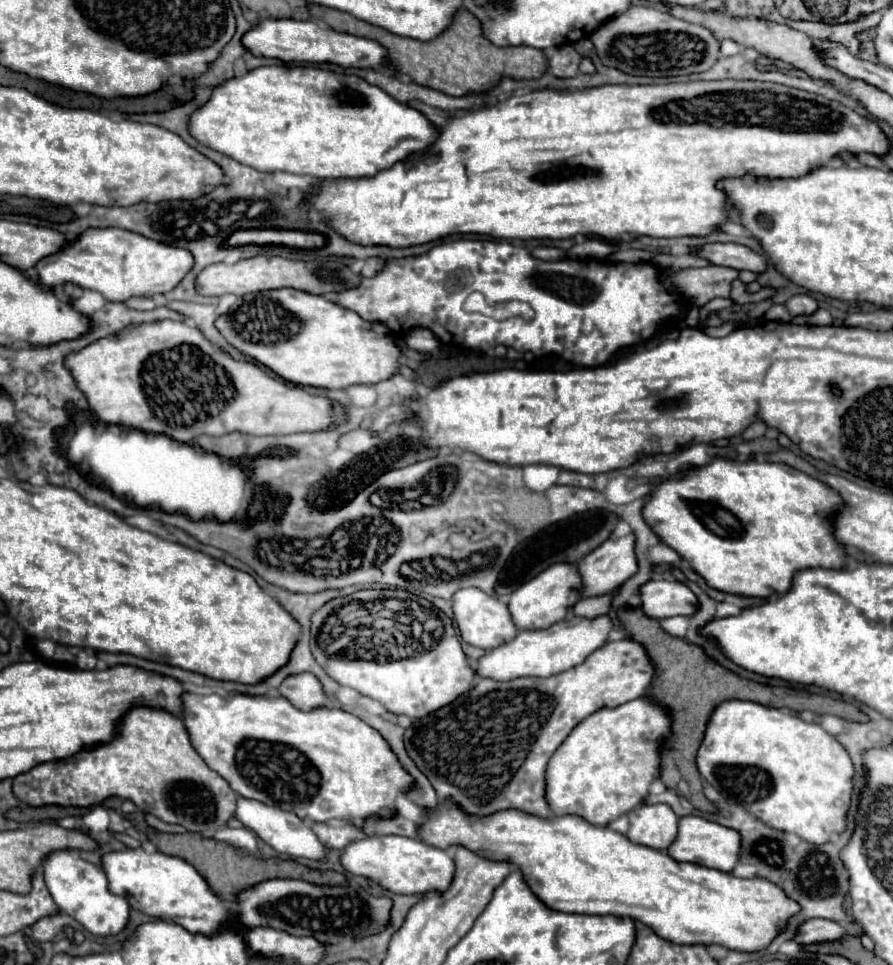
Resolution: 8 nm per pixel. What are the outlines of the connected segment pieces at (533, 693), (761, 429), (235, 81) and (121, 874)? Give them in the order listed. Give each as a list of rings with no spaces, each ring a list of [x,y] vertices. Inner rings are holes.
[[[623,639],[623,641],[613,641],[613,643],[607,643],[603,645],[601,649],[593,651],[581,665],[575,665],[573,669],[567,669],[565,673],[559,673],[559,675],[553,675],[553,677],[519,677],[519,679],[513,679],[513,681],[493,681],[493,679],[475,679],[473,681],[473,689],[469,689],[467,693],[459,695],[453,703],[421,717],[413,727],[405,729],[405,735],[403,735],[403,743],[405,743],[405,749],[407,749],[407,755],[415,761],[415,765],[419,767],[419,771],[429,779],[429,783],[433,785],[433,789],[437,791],[437,797],[439,801],[445,801],[447,797],[451,797],[453,801],[457,801],[467,813],[473,813],[473,815],[489,815],[489,813],[495,813],[495,811],[501,811],[501,809],[521,809],[525,813],[533,813],[537,817],[549,817],[551,811],[549,811],[549,805],[545,801],[545,767],[551,759],[551,755],[555,753],[555,749],[565,741],[565,737],[585,719],[589,717],[591,713],[603,709],[603,707],[619,707],[627,701],[633,701],[633,699],[639,699],[645,695],[647,687],[651,685],[651,679],[653,679],[653,667],[651,667],[651,661],[645,653],[645,649],[641,649],[641,645],[637,645],[633,639]]]
[[[753,421],[753,425],[749,425],[745,431],[743,431],[743,439],[757,439],[757,437],[761,437],[763,433],[765,433],[765,429],[767,429],[767,425],[763,423],[763,421]]]
[[[271,65],[271,67],[257,67],[247,71],[241,77],[231,77],[225,83],[217,85],[209,97],[209,101],[195,109],[187,121],[189,125],[189,135],[199,141],[201,145],[219,151],[243,165],[249,165],[257,171],[287,171],[287,173],[295,173],[295,175],[311,175],[311,177],[319,177],[319,179],[337,179],[337,177],[371,177],[381,169],[389,169],[389,165],[395,165],[397,161],[403,161],[405,157],[409,157],[409,153],[413,151],[421,151],[427,149],[435,137],[437,131],[435,127],[423,117],[423,113],[419,113],[417,109],[403,105],[399,101],[393,101],[393,97],[389,97],[385,91],[377,89],[375,85],[369,85],[367,81],[355,77],[355,75],[345,75],[345,73],[333,73],[327,69],[319,69],[319,67],[287,67],[287,65]]]
[[[141,847],[111,851],[101,857],[101,869],[107,875],[109,891],[123,895],[129,905],[155,919],[173,921],[191,933],[213,935],[227,925],[233,909],[221,905],[219,897],[209,889],[205,879],[187,861],[165,855],[161,851],[147,853]]]

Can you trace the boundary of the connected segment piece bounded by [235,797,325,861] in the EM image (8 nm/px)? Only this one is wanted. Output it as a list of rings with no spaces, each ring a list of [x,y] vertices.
[[[239,797],[237,809],[235,809],[235,819],[239,819],[247,829],[255,831],[265,843],[269,843],[279,853],[285,853],[285,855],[291,855],[291,857],[319,859],[319,861],[325,859],[323,843],[315,837],[309,823],[301,821],[295,813],[289,813],[289,811],[283,811],[283,809],[277,809],[277,807],[271,807],[271,805],[261,805],[261,801]]]

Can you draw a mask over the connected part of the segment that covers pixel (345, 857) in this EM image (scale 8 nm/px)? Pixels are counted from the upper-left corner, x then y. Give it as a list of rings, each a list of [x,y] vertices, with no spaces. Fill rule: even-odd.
[[[373,835],[359,841],[351,841],[341,851],[341,865],[353,875],[363,875],[391,893],[403,895],[425,895],[429,891],[441,891],[449,887],[453,879],[453,859],[443,849],[425,845],[415,837],[401,835]]]

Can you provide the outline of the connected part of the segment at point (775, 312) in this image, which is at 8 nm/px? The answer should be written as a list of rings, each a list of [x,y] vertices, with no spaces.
[[[773,305],[773,307],[765,313],[765,317],[767,317],[769,321],[791,321],[791,315],[787,313],[787,309],[785,309],[783,305]]]

